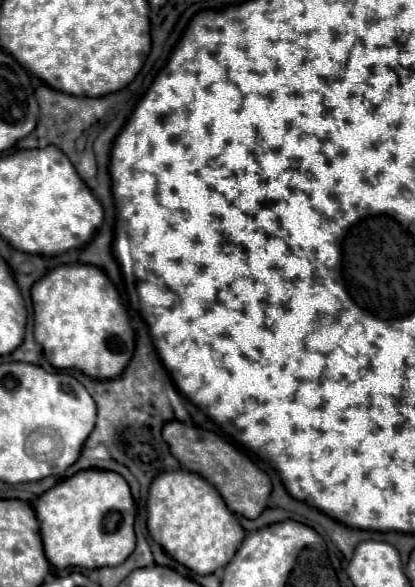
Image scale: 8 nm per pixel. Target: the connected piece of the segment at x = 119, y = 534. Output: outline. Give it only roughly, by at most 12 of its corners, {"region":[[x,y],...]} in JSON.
{"region":[[81,470],[39,496],[55,568],[117,566],[135,506],[117,472]]}

